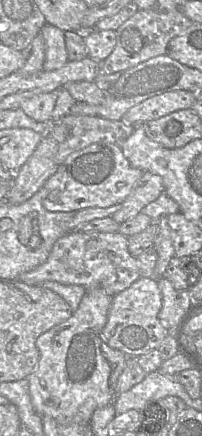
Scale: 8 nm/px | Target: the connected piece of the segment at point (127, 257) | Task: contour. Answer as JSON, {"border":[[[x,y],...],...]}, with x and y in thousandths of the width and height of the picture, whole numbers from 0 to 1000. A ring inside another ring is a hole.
{"border":[[[356,530],[267,557],[213,606],[109,626],[89,642],[139,654],[277,644],[322,654],[401,654],[426,665],[500,661],[559,681],[688,638],[678,592],[634,573],[634,544],[589,532]]]}

